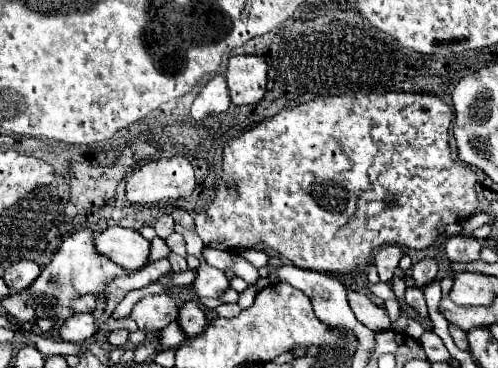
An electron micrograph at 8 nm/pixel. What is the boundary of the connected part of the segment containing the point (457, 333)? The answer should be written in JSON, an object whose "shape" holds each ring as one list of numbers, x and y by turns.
{"shape":[[451,325,451,327,449,327,449,333,451,333,451,337,453,337,455,345,457,345,461,351,467,351,467,333,465,333,463,329,455,327,455,325]]}

